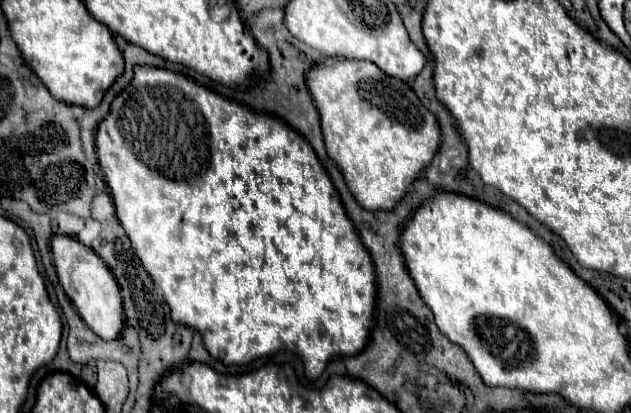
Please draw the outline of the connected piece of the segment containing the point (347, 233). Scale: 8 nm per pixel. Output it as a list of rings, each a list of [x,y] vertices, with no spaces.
[[[135,66],[133,82],[113,100],[109,116],[97,128],[95,148],[99,164],[107,176],[107,186],[117,208],[117,218],[121,220],[127,236],[133,240],[133,248],[137,248],[137,256],[143,262],[145,270],[161,288],[171,308],[173,322],[199,330],[205,348],[213,358],[221,360],[223,364],[249,364],[251,360],[261,358],[265,354],[291,350],[301,356],[305,364],[305,374],[313,380],[321,376],[331,358],[353,356],[367,346],[369,334],[375,324],[373,312],[377,302],[377,276],[373,260],[367,248],[363,246],[359,234],[355,232],[355,226],[343,208],[339,192],[335,190],[329,174],[325,172],[311,144],[283,120],[261,112],[253,112],[249,108],[245,110],[241,104],[227,100],[225,96],[185,78],[183,74],[165,68]]]

